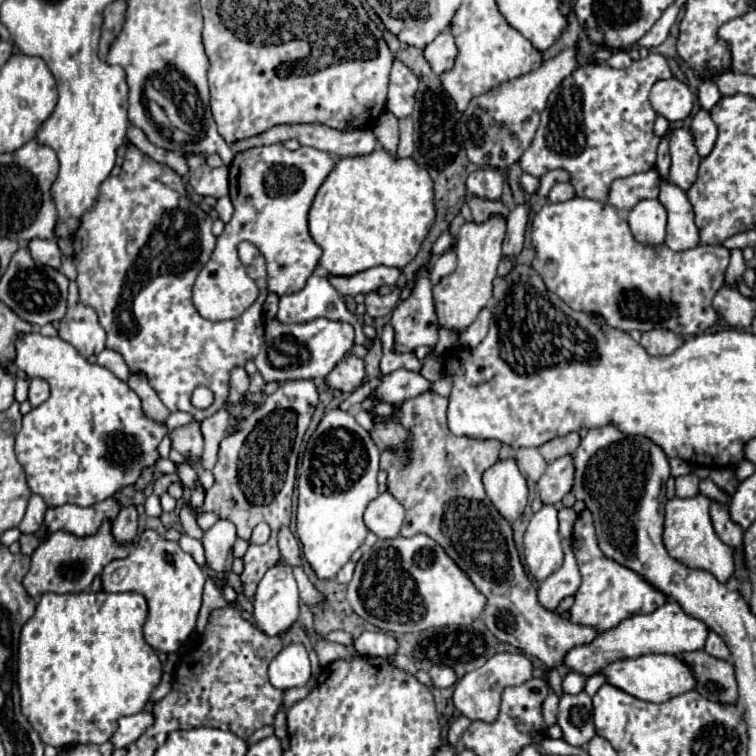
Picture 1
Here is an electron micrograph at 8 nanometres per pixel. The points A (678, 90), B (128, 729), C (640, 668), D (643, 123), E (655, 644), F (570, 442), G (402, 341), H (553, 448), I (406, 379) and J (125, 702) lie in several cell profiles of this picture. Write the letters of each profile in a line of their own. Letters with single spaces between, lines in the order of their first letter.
A
B
C
D
E
F H
G
I
J

